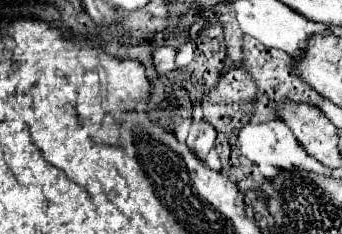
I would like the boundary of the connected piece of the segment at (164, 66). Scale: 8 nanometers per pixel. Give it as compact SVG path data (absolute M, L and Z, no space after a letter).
M161 46L161 48L155 50L153 62L155 62L157 73L163 75L169 71L179 70L177 64L175 64L175 54L177 54L177 50L175 48L167 48L167 46Z

